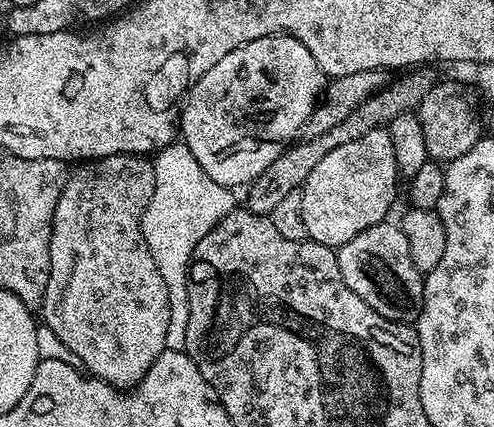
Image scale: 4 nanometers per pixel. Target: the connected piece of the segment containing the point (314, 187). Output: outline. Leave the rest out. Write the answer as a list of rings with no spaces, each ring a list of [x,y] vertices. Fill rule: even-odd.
[[[386,129],[369,131],[369,135],[361,135],[361,139],[353,139],[353,143],[345,143],[329,151],[313,171],[309,171],[309,179],[303,185],[301,195],[301,219],[305,219],[305,231],[310,240],[338,250],[339,246],[349,243],[353,235],[361,235],[369,227],[380,224],[383,217],[391,209],[395,201],[395,188],[401,185],[397,159],[393,159],[393,143]]]

